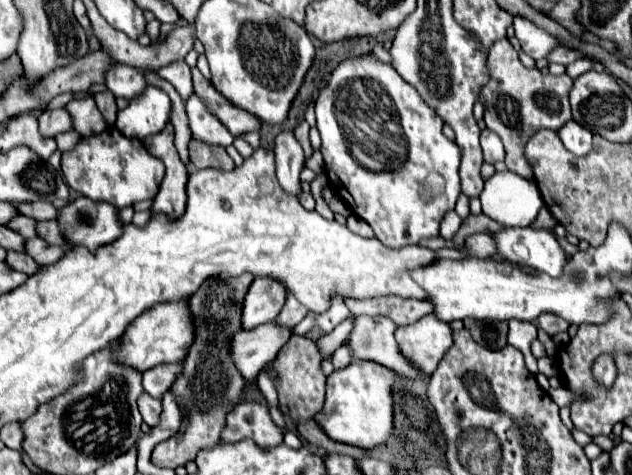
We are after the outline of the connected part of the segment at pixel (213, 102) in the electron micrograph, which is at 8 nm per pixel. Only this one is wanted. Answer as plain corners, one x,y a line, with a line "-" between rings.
192,68
192,84
194,84
194,94
198,94
204,102
208,102
210,114
214,114
230,130
232,136
242,136
262,126
256,116
230,104
210,82
206,82
206,78
200,74
198,68

